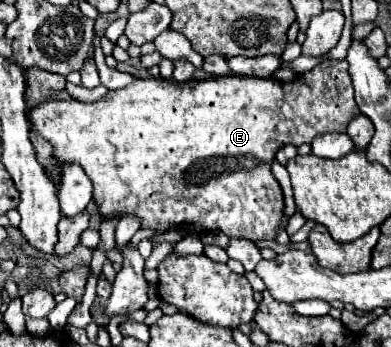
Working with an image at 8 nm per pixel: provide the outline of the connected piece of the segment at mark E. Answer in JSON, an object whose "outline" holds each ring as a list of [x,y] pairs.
{"outline":[[[325,60],[317,68],[297,74],[289,82],[279,82],[275,78],[251,78],[251,76],[213,76],[205,80],[189,80],[189,82],[173,82],[173,80],[161,80],[161,78],[145,78],[137,80],[121,90],[109,92],[105,98],[93,104],[83,104],[77,100],[49,100],[43,102],[39,108],[31,110],[29,122],[31,126],[53,144],[53,156],[61,164],[69,162],[79,162],[85,174],[91,178],[93,188],[95,188],[95,204],[99,212],[109,218],[113,214],[139,214],[141,216],[141,226],[143,228],[153,228],[153,230],[167,230],[173,224],[199,224],[203,230],[221,230],[227,236],[233,238],[247,238],[247,240],[273,240],[277,234],[277,228],[281,222],[287,218],[283,216],[283,192],[279,182],[275,180],[271,172],[271,164],[275,160],[275,154],[279,148],[293,144],[305,144],[311,142],[315,136],[325,134],[325,132],[345,132],[349,120],[357,118],[361,112],[355,104],[353,98],[353,86],[351,78],[347,72],[347,60]]]}

